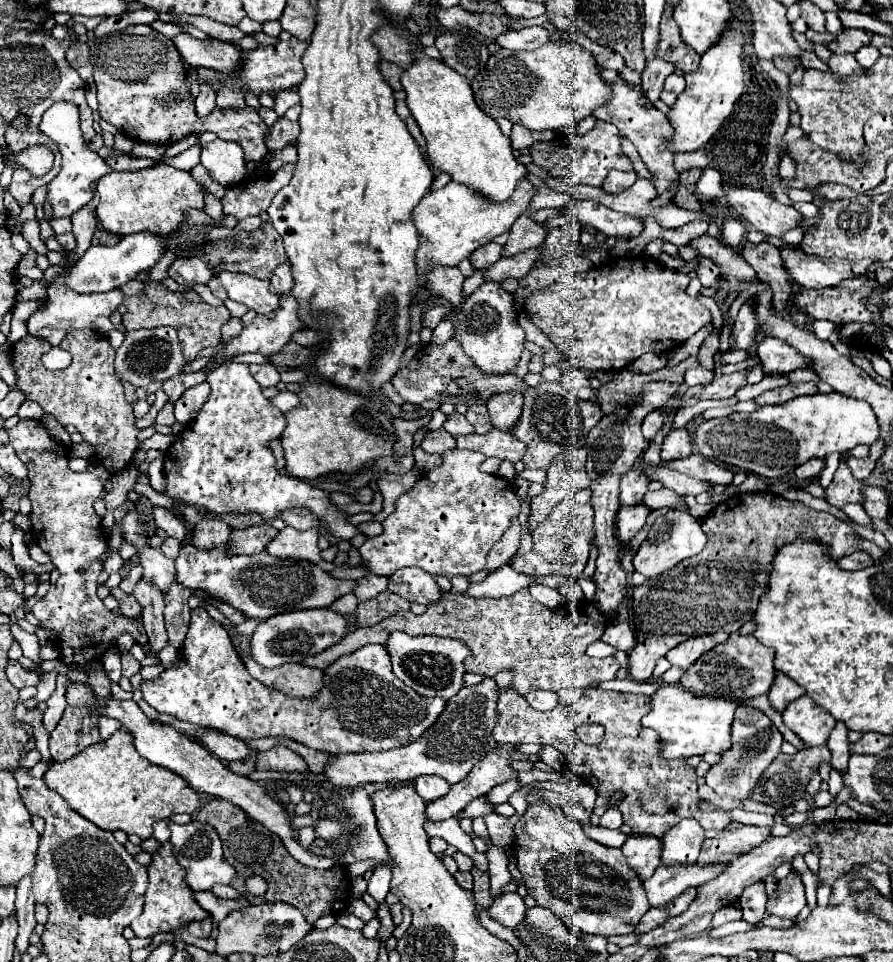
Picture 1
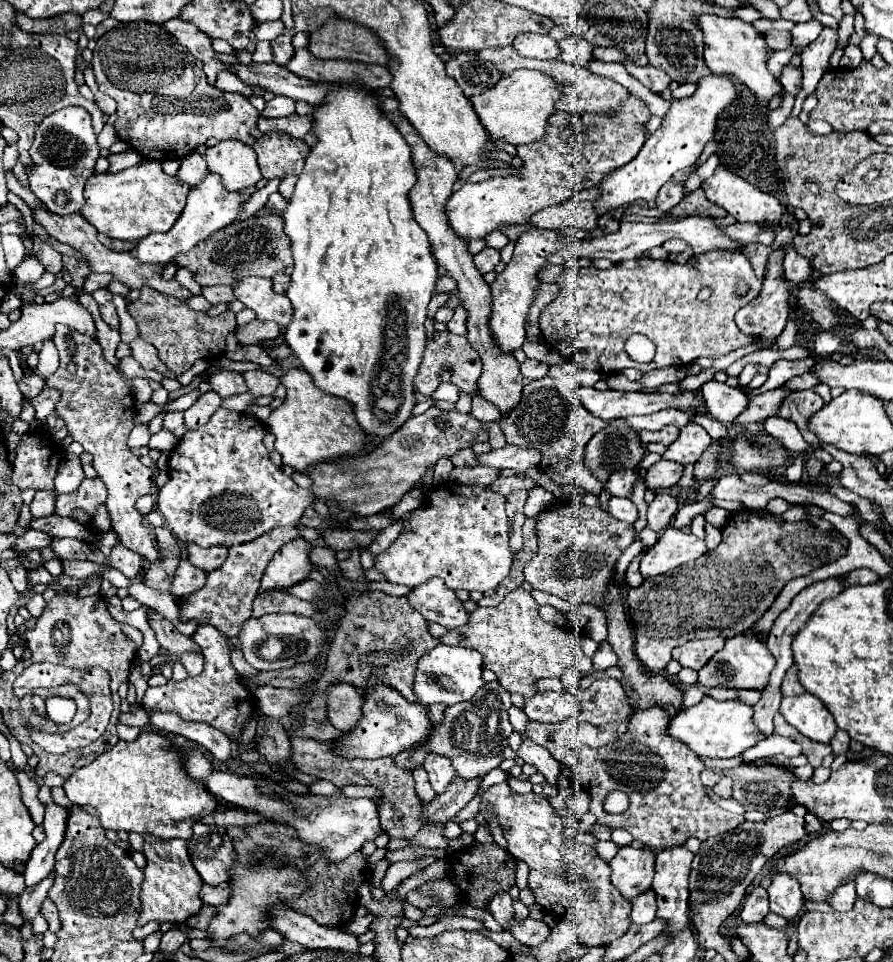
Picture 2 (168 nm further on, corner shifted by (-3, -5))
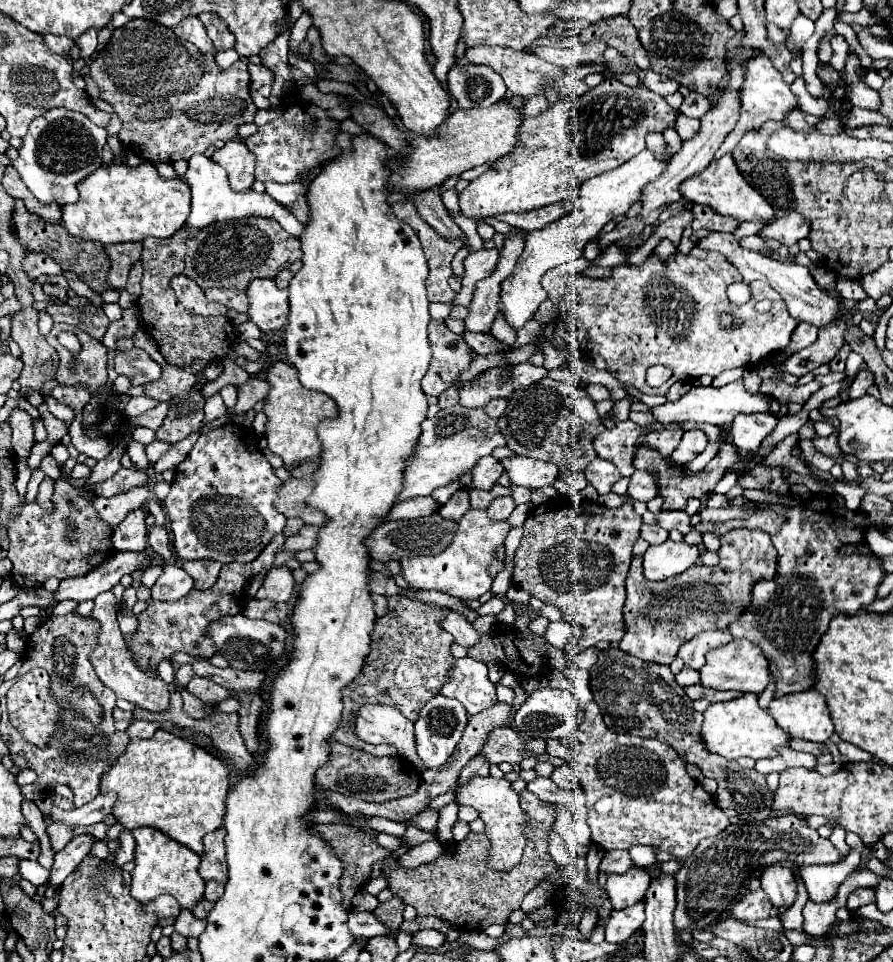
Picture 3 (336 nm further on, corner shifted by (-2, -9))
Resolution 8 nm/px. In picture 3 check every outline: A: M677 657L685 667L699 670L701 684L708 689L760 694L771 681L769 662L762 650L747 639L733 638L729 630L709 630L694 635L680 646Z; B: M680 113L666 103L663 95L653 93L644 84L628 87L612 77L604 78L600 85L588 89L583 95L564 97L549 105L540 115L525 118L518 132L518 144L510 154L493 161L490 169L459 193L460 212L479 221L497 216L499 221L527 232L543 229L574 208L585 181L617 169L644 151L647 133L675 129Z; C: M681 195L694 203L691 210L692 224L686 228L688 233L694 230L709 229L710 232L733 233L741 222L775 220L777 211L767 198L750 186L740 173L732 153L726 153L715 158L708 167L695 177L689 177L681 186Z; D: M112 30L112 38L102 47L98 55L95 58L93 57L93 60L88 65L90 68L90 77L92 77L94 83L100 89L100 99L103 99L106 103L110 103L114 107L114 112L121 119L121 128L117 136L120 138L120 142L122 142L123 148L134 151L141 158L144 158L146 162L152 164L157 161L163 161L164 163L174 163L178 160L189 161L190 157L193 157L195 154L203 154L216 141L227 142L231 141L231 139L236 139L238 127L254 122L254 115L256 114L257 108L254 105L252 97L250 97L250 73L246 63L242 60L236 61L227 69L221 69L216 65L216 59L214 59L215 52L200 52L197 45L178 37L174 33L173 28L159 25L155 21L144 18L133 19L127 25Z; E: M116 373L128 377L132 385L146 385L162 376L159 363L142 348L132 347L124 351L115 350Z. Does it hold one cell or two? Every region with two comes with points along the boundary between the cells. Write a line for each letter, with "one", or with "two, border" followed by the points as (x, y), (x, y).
A: two, border (732, 639), (712, 648), (704, 656), (704, 664), (698, 669)
B: two, border (574, 202), (562, 199), (531, 210), (501, 212), (497, 216)
C: two, border (695, 204), (706, 204), (721, 214), (732, 216), (740, 222)
D: one
E: one

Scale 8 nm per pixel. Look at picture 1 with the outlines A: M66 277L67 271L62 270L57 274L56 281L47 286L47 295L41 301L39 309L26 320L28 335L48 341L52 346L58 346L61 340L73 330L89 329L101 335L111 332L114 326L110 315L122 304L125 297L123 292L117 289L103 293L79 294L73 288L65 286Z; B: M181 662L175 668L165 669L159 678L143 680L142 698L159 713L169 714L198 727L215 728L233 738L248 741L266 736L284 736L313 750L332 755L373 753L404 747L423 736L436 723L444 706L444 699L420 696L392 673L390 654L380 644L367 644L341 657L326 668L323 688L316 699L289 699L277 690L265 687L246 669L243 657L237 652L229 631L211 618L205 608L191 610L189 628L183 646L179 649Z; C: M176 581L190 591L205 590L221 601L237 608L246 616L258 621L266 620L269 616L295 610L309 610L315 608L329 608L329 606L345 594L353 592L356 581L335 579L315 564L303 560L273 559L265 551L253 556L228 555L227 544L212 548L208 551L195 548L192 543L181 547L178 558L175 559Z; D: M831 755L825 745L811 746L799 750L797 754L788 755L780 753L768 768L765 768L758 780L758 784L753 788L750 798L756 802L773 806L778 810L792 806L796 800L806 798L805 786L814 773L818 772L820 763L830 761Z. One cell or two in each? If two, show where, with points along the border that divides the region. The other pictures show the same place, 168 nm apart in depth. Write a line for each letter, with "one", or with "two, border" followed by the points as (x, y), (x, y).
A: one
B: one
C: one
D: one

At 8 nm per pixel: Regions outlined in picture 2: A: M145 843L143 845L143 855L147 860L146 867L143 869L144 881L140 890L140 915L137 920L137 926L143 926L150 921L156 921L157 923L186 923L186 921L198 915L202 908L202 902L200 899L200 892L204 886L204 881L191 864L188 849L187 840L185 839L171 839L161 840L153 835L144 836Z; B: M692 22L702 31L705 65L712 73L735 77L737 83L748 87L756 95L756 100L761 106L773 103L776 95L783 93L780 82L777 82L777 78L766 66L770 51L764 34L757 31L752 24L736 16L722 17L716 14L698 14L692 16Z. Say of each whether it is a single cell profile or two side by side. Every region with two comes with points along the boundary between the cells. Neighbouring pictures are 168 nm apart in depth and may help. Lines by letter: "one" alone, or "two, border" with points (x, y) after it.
A: one
B: one

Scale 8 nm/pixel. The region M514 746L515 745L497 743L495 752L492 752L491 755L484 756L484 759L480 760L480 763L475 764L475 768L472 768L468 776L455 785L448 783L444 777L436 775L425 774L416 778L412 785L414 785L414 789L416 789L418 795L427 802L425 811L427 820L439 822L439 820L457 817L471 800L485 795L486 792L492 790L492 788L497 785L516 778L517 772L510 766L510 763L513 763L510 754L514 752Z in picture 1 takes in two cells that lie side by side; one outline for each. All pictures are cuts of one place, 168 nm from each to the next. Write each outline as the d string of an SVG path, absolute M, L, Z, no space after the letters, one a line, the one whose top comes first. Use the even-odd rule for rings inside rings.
M497 743L495 752L492 752L491 755L484 756L484 759L480 760L480 763L475 764L475 768L472 768L471 772L466 778L464 778L464 780L460 780L458 784L451 785L450 791L447 792L445 796L427 802L425 811L425 817L427 820L439 822L439 820L447 820L447 818L450 817L457 817L457 815L461 813L461 810L466 808L471 800L485 795L486 792L492 790L492 788L497 785L516 778L517 772L515 772L510 766L510 763L513 763L510 754L514 752L514 746L515 745Z
M425 774L416 778L413 784L414 789L418 792L425 802L434 801L445 796L450 791L451 784L444 777Z

